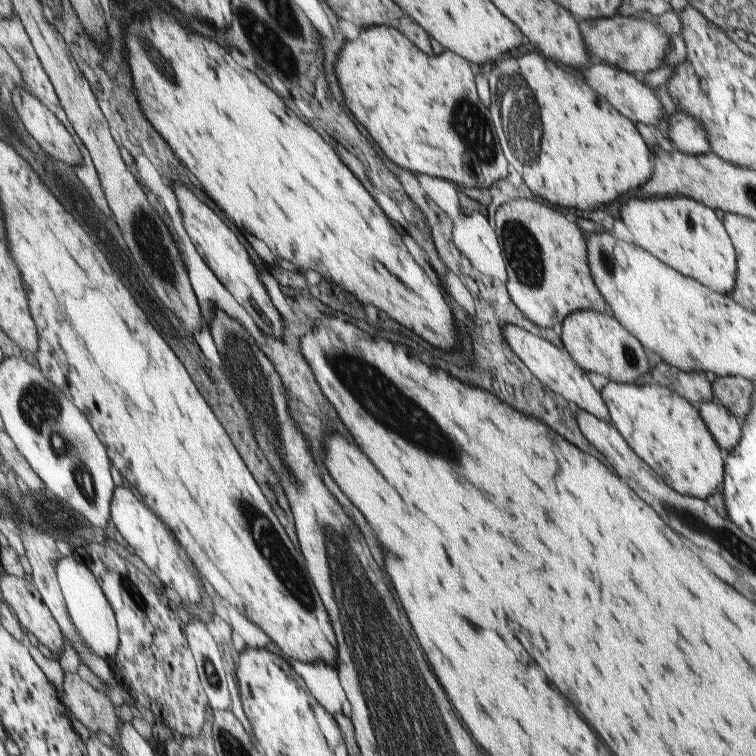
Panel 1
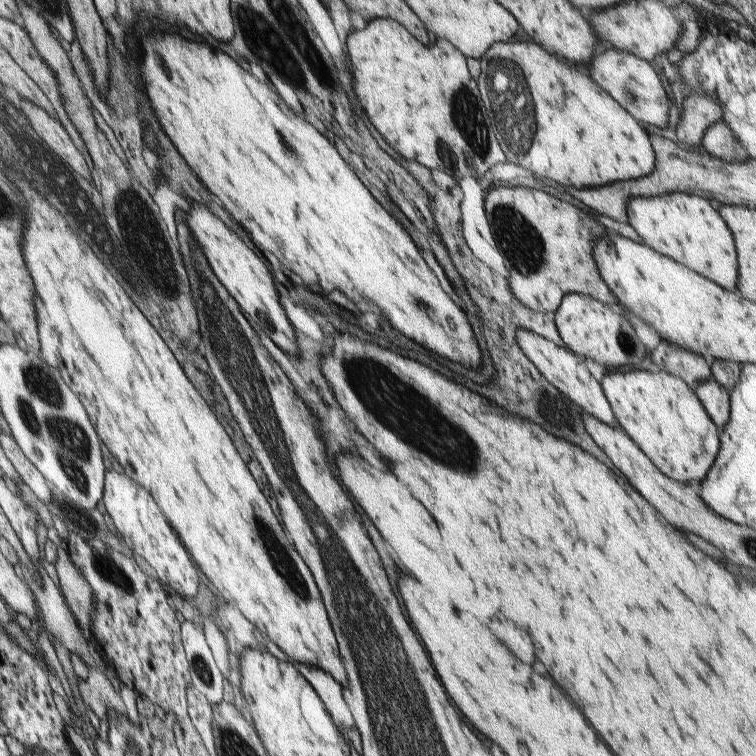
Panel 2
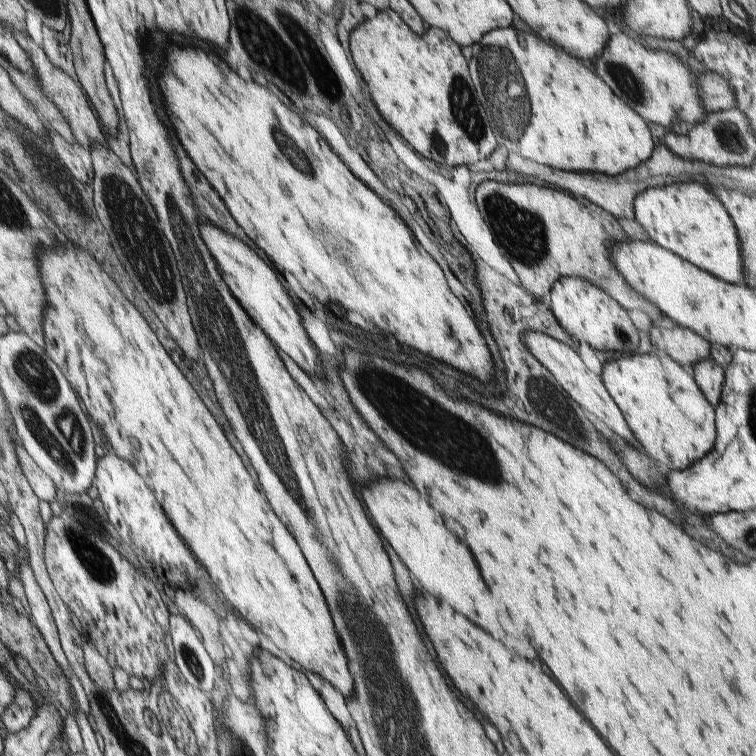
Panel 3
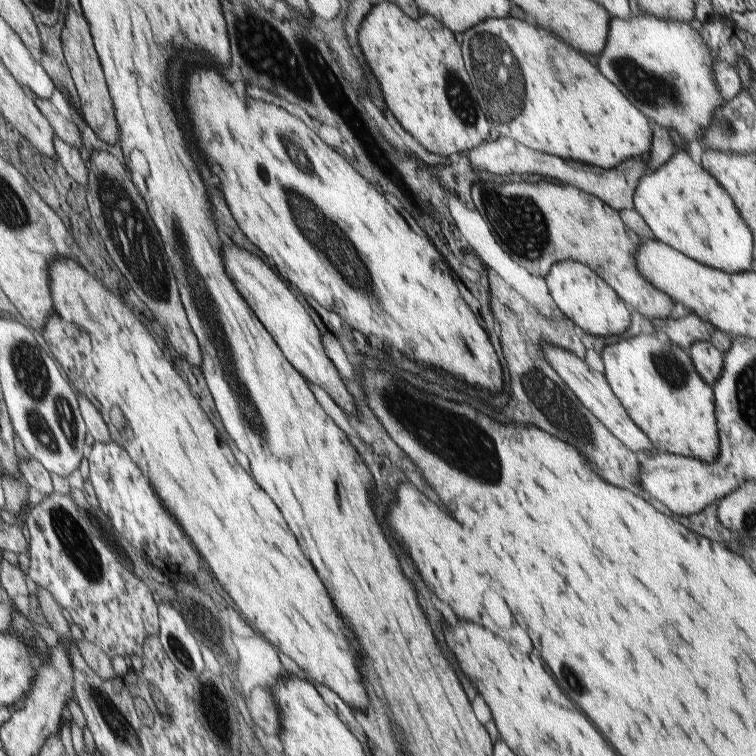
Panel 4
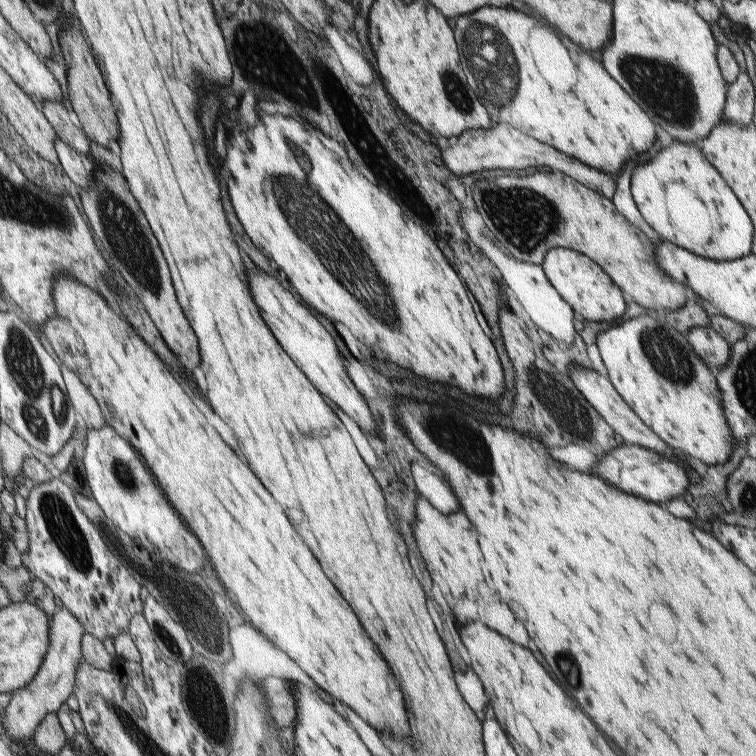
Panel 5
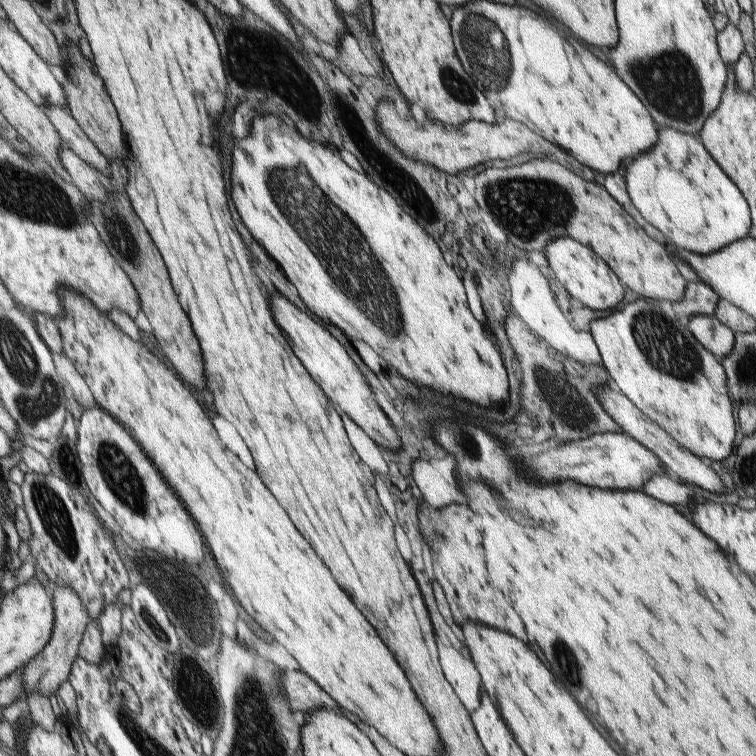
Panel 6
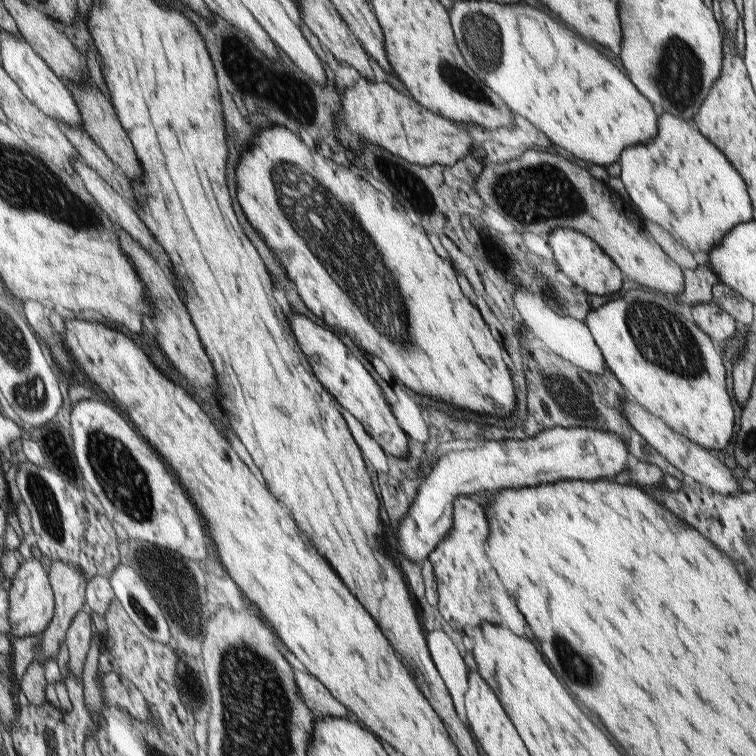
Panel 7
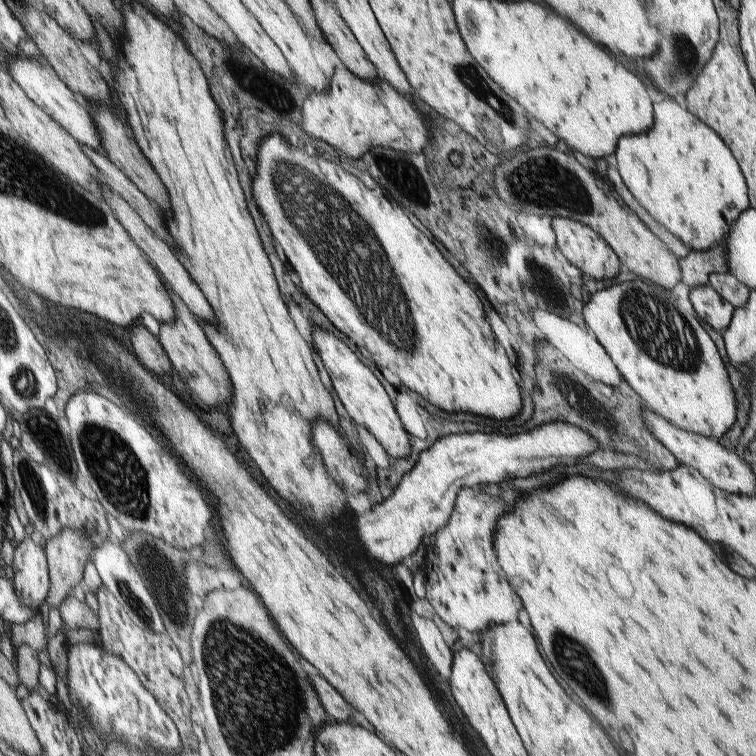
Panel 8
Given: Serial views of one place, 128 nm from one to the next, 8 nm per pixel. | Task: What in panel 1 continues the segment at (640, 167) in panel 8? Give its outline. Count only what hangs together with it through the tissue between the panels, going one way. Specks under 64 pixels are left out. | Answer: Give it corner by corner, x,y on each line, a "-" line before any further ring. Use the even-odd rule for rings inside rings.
634,196
619,208
619,218
630,230
635,245
653,253
655,257
722,295
736,290
737,258
716,212
701,201
675,197

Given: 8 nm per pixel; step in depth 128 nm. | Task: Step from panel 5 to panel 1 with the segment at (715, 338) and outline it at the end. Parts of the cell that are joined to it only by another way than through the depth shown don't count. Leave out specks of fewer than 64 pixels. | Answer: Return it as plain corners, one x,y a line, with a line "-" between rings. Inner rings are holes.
716,398
697,406
704,424
708,427
716,444
719,444
723,450
724,455
734,451
741,439
742,426
739,420

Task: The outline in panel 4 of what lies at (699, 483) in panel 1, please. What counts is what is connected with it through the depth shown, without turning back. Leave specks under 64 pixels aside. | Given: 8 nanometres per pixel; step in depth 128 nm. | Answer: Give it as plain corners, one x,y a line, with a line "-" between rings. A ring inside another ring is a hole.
660,329
654,336
642,334
630,340
621,338
617,343
603,348
601,355
605,366
603,371
611,388
632,420
642,428
643,432
646,432
658,453
670,453
712,462
717,459
720,452
716,396
712,396
712,388
700,378
690,356
689,352
676,346

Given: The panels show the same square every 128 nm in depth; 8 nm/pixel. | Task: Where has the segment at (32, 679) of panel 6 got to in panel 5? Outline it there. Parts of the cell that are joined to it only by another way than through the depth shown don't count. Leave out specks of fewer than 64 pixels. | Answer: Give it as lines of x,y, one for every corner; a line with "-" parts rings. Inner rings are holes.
64,606
52,618
52,640
49,655
43,660
41,671
28,687
13,694
13,700
5,710
4,724
12,740
36,740
39,726
70,700
76,690
76,674
85,658
83,640
87,630
83,622

